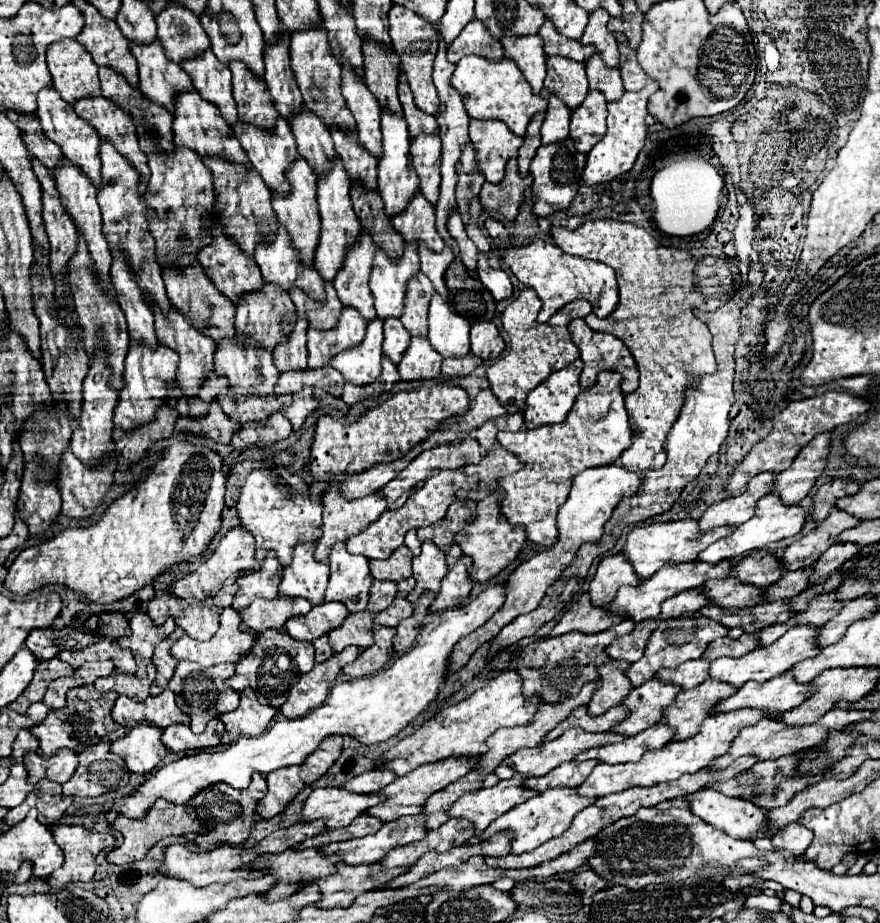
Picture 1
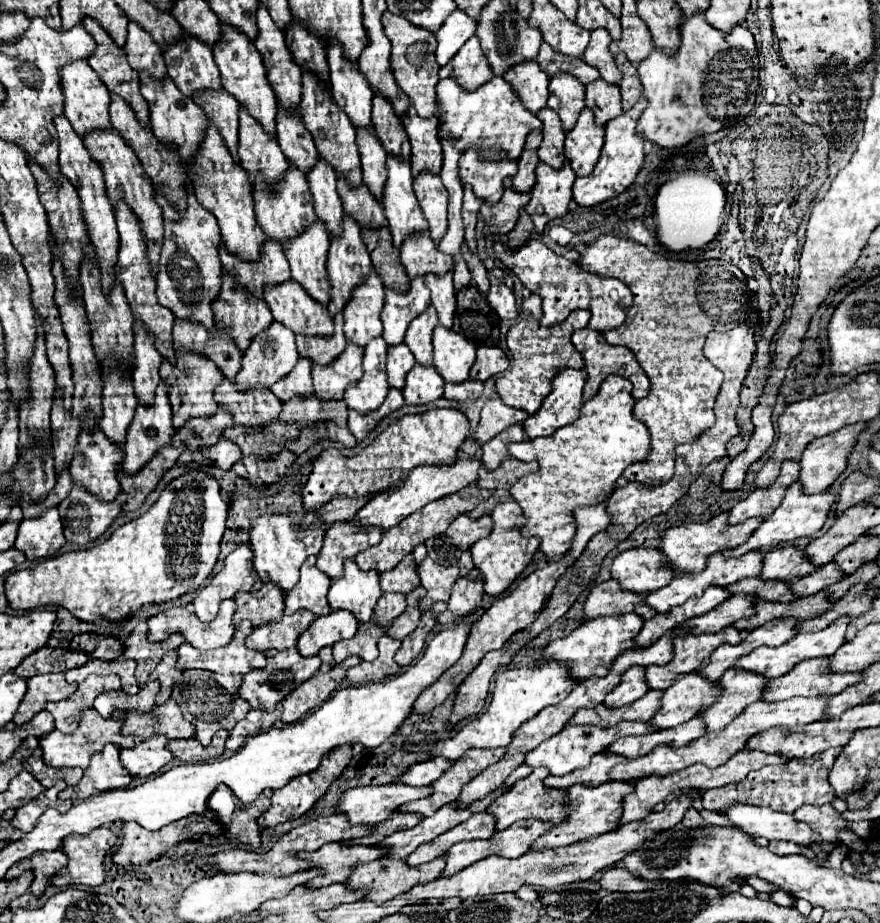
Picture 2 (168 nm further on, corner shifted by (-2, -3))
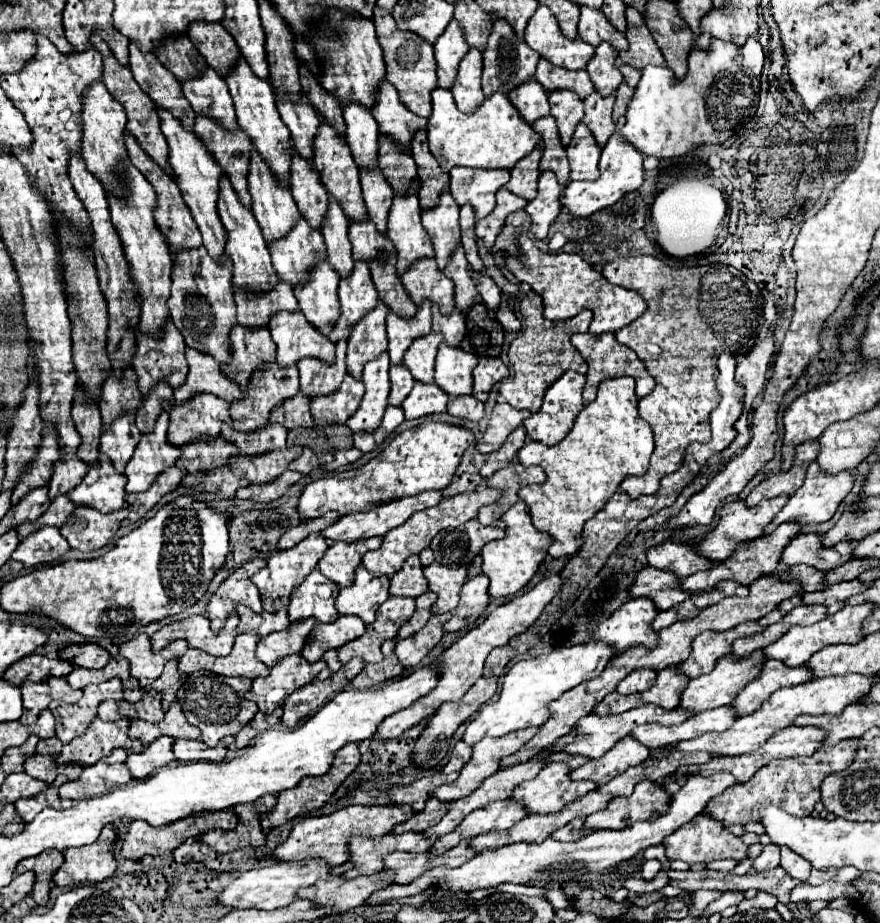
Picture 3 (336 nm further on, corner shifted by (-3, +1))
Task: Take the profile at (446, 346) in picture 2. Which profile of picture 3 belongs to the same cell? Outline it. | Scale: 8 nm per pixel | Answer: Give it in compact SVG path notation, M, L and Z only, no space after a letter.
M441 343L435 361L435 383L449 395L461 397L473 393L473 369L479 357L463 349Z

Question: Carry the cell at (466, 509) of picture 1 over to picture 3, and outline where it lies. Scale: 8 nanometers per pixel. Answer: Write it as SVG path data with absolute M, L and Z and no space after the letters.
M471 519L457 529L441 531L433 541L431 549L435 553L435 561L445 567L469 565L475 555L479 555L481 547L493 539L505 537L505 525L481 525L477 519Z

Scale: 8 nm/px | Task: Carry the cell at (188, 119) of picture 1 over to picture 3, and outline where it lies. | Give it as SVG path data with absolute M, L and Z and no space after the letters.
M227 177L221 179L221 191L219 191L219 217L227 229L227 247L225 255L233 263L233 285L253 285L253 289L269 289L269 285L277 285L277 275L271 265L269 249L261 237L261 229L253 217L253 213L241 205L237 199L237 193L233 191Z

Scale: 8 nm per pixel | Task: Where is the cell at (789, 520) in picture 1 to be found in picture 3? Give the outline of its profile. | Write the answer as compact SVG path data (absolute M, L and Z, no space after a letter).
M813 461L807 469L807 479L805 483L795 491L795 495L791 495L789 503L777 513L777 517L767 525L765 533L771 533L775 531L781 523L787 523L787 521L797 521L801 519L801 525L815 525L815 523L823 523L823 521L829 521L837 507L841 505L841 501L849 495L851 487L855 483L855 475L851 471L843 471L843 473L821 473L821 467L817 465L817 461Z

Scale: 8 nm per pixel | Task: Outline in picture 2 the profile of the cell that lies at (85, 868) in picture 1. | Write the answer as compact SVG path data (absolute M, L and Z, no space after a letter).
M106 827L94 829L92 833L88 833L88 837L64 839L62 851L68 855L68 865L62 869L62 873L52 877L52 885L58 889L70 885L102 885L106 877L102 865L104 855L116 845L116 841L118 837Z

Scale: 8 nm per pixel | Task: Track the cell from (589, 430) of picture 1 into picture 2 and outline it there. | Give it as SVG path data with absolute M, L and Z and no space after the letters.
M608 375L602 381L600 391L582 405L580 417L574 423L556 429L550 437L526 439L526 441L508 445L508 451L512 457L516 457L520 461L538 461L540 463L540 469L536 473L528 473L512 485L510 495L518 501L518 505L522 507L522 513L526 517L526 525L522 525L522 529L520 529L522 535L524 537L536 535L540 539L540 551L542 553L546 553L550 557L564 555L570 549L570 541L572 541L574 531L576 531L572 511L580 505L600 503L604 497L608 497L612 493L616 479L622 475L622 471L630 463L642 461L648 455L648 449L650 449L648 429L642 421L638 421L632 415L634 399L632 399L630 391L632 391L632 383L626 377Z

